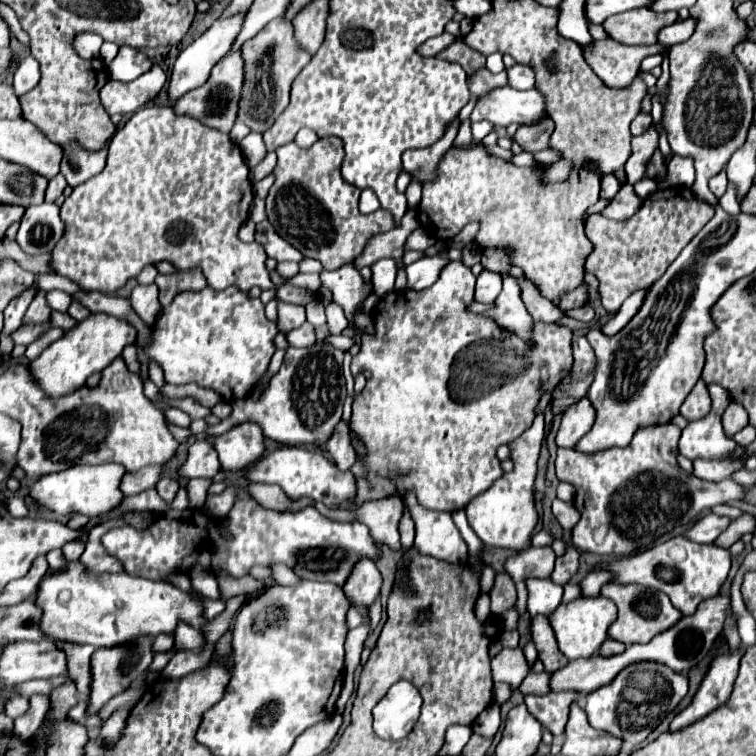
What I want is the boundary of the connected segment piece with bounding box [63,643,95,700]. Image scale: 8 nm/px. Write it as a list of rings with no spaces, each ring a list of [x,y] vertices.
[[[68,643],[63,647],[66,654],[69,676],[74,678],[76,688],[82,694],[82,700],[88,700],[88,686],[90,686],[90,665],[94,647]]]

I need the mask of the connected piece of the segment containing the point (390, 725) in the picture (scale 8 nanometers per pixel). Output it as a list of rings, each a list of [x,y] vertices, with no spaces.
[[[406,680],[396,682],[372,710],[373,730],[384,740],[402,740],[420,716],[420,692]]]

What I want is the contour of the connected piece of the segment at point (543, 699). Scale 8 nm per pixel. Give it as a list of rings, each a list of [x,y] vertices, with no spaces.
[[[566,690],[566,692],[550,692],[544,696],[528,694],[524,702],[530,714],[534,714],[534,718],[538,718],[542,726],[554,734],[554,742],[560,744],[564,740],[564,728],[570,716],[570,706],[580,698],[582,694],[574,690]]]

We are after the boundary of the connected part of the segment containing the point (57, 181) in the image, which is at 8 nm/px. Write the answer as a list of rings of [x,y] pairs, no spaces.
[[[56,174],[56,178],[50,180],[48,190],[46,190],[46,202],[54,202],[66,188],[66,178],[62,174]]]

